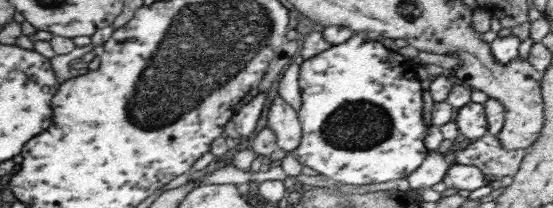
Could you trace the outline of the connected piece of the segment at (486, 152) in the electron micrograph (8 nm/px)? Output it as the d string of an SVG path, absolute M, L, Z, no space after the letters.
M487 131L480 139L460 143L451 152L450 160L453 163L478 167L485 174L486 185L490 185L493 189L501 189L501 187L511 185L515 174L521 167L520 163L525 157L525 153L527 153L527 150L524 149L507 151L505 148L501 148L496 135L492 135Z

